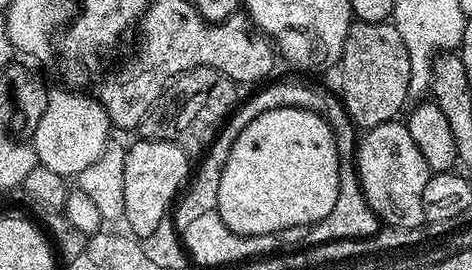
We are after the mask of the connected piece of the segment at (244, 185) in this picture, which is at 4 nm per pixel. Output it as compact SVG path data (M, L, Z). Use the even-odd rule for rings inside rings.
M308 108L266 110L262 114L258 114L258 118L254 118L254 122L250 122L250 126L246 126L246 130L242 130L242 134L238 134L238 138L234 138L234 146L230 146L226 166L222 166L222 183L218 185L218 202L215 212L222 218L222 222L226 222L226 226L230 226L230 230L243 236L261 236L271 232L287 233L288 228L302 227L301 229L303 229L305 226L317 224L322 218L326 218L326 214L330 214L334 210L334 202L338 202L339 173L340 155L336 149L336 135L333 134L332 127L318 113L311 112Z

